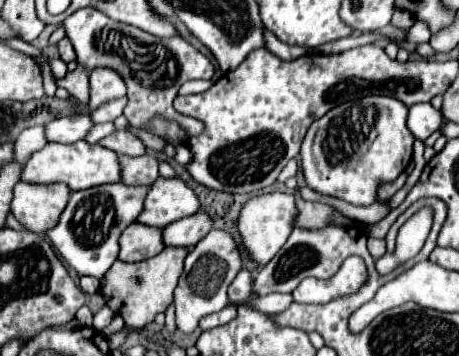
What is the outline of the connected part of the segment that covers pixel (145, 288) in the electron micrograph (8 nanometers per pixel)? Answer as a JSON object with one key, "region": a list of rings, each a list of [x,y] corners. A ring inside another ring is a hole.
{"region":[[[165,248],[157,256],[145,260],[145,262],[121,262],[117,260],[111,270],[105,276],[105,284],[101,288],[101,294],[105,298],[105,304],[117,314],[121,314],[121,292],[123,292],[123,318],[125,324],[131,324],[133,328],[143,328],[151,324],[157,314],[165,312],[167,306],[173,302],[173,290],[177,286],[177,280],[183,272],[183,260],[187,256],[187,248]],[[131,308],[131,310],[127,310]]]}

